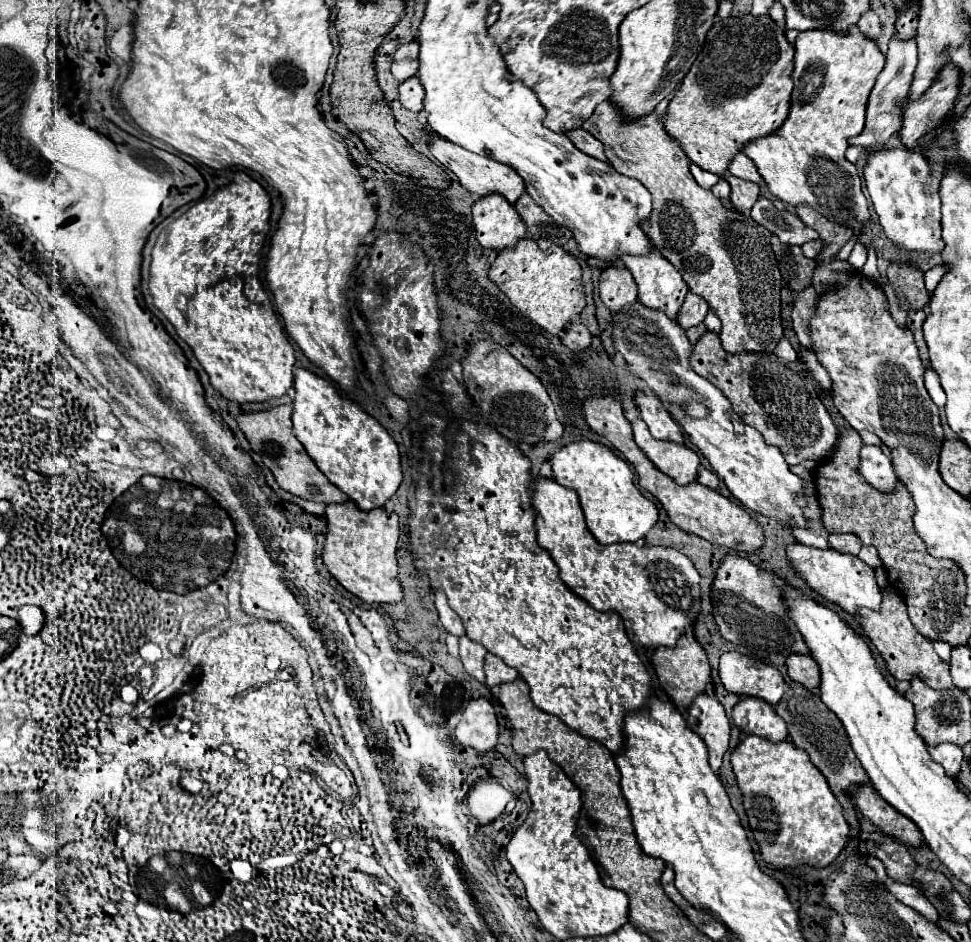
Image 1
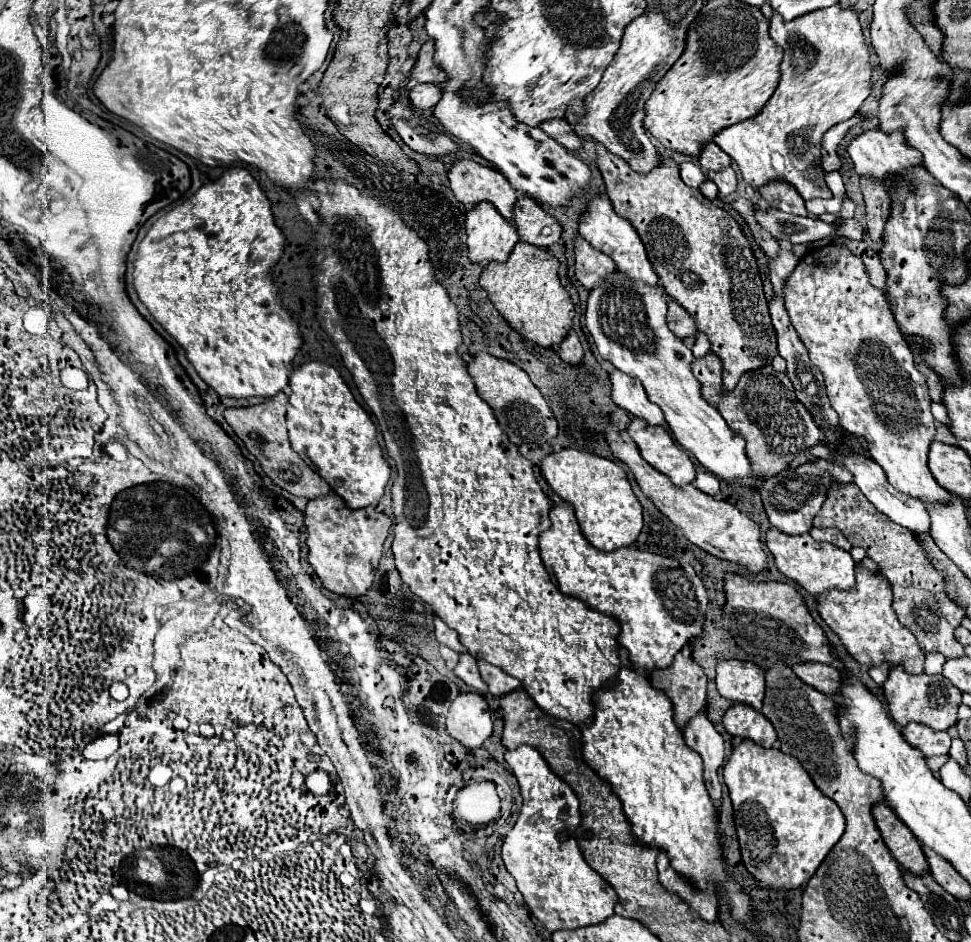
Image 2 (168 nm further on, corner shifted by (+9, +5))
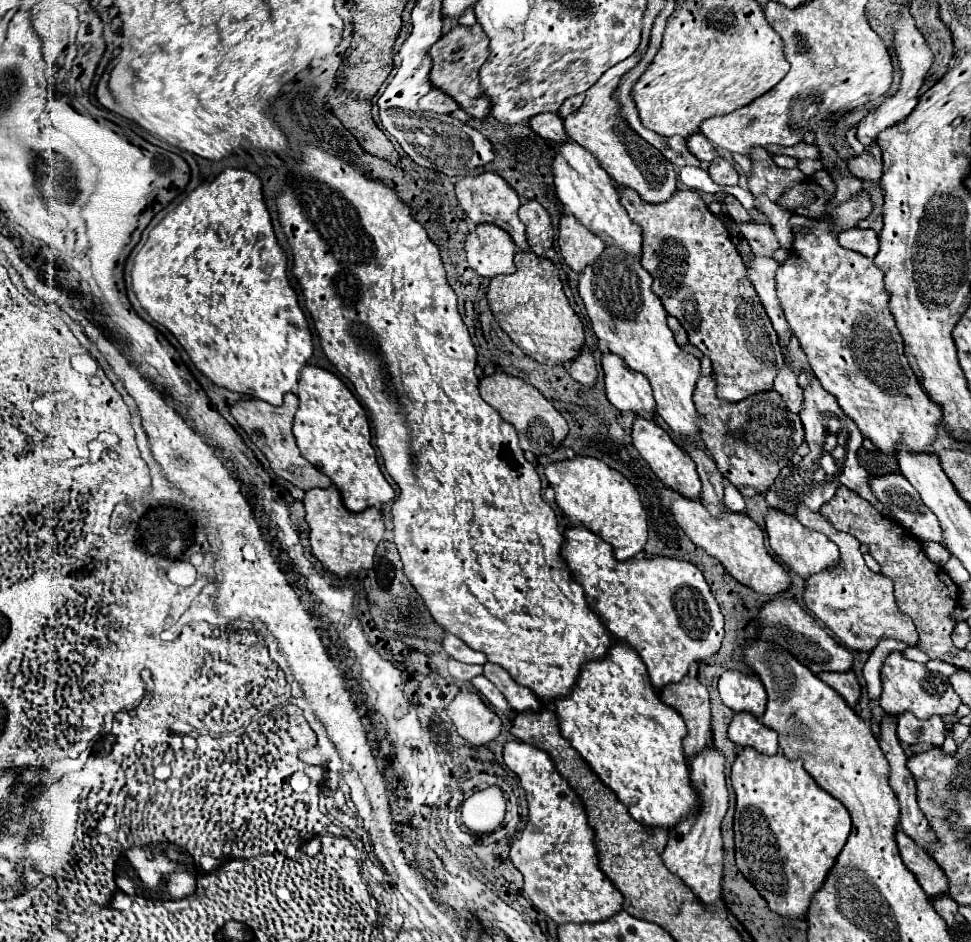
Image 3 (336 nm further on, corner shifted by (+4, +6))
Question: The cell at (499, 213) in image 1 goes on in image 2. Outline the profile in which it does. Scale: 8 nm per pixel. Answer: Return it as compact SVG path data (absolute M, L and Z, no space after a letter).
M487 203L467 213L465 231L469 261L481 267L487 267L491 261L505 263L519 241L517 229L509 221L503 221Z

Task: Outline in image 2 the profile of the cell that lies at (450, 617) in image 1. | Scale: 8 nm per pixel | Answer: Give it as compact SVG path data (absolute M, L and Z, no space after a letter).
M435 617L435 639L441 645L447 645L449 649L453 649L455 653L467 653L467 649L459 643L459 637L453 629L449 629L439 617Z

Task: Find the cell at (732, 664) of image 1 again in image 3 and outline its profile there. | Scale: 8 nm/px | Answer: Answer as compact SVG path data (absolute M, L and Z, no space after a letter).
M728 670L718 680L718 692L732 712L750 712L760 718L766 710L766 690L756 674Z

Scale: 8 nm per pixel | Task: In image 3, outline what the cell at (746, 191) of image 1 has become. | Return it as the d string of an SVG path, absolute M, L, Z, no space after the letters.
M720 156L710 162L708 174L710 174L710 178L716 184L726 184L726 186L736 186L738 184L738 172L736 172L736 168L730 162L726 162L724 158L720 158Z

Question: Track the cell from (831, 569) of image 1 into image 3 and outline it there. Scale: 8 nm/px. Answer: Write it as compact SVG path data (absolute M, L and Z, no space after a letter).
M770 510L766 514L766 532L768 532L768 544L770 548L776 552L776 556L786 562L786 566L796 572L800 578L808 580L808 576L824 572L828 568L834 568L840 562L840 552L838 546L828 540L824 534L812 532L808 528L804 528L794 516L778 512L778 510Z

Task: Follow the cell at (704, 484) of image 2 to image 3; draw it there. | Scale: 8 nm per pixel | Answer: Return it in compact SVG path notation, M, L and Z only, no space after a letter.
M732 484L724 488L724 506L732 512L744 512L744 496Z

